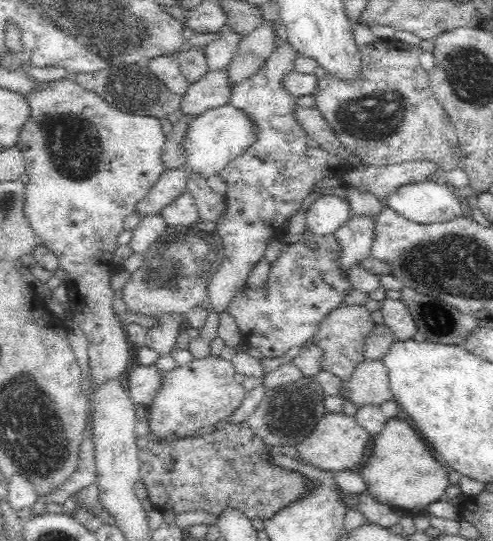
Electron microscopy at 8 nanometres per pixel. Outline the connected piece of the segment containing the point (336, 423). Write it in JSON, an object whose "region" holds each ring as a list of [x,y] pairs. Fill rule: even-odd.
{"region":[[[325,412],[318,419],[314,431],[296,446],[299,459],[314,467],[326,469],[328,471],[338,471],[338,469],[357,469],[364,461],[364,449],[370,441],[371,433],[368,433],[362,425],[358,423],[355,416],[344,414],[344,412]]]}

